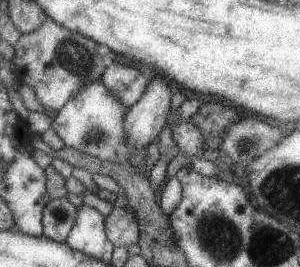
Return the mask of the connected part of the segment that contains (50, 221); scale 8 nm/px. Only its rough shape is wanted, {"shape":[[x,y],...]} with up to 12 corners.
{"shape":[[52,200],[45,234],[66,242],[75,224],[77,201]]}

